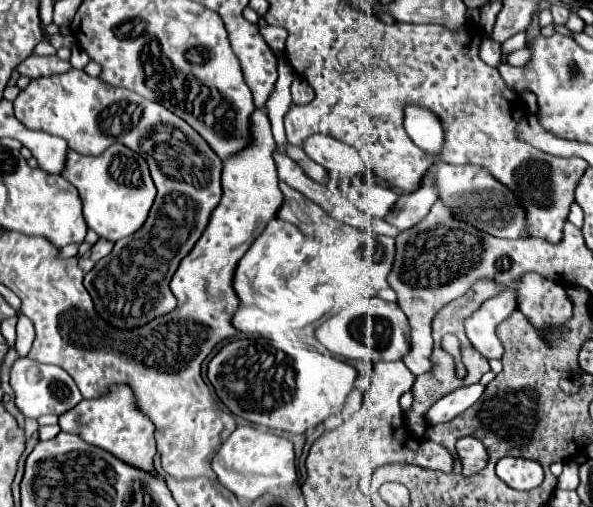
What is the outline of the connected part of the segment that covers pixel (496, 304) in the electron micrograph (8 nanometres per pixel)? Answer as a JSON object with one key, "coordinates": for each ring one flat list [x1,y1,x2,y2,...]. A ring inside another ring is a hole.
{"coordinates":[[503,291,499,297,485,301,464,321,465,332,473,347,488,360,502,359,504,348,497,337,497,325,515,311,513,293]]}

